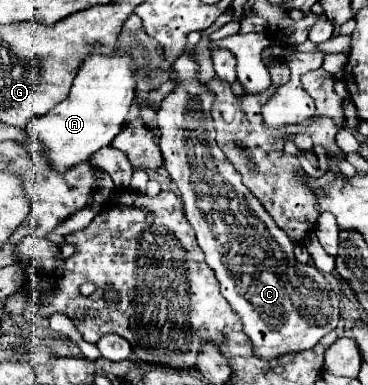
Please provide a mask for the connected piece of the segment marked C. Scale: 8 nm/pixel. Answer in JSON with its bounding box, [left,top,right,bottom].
[158,53,338,359]

